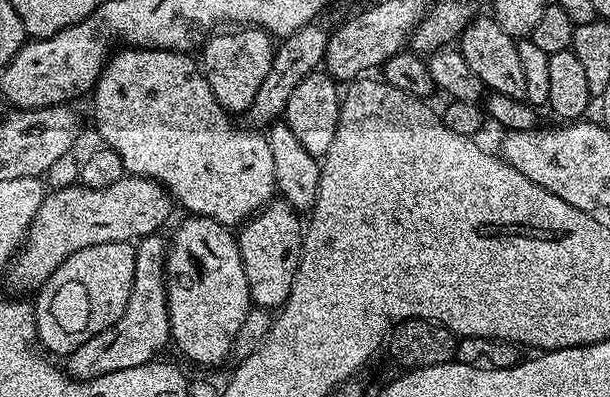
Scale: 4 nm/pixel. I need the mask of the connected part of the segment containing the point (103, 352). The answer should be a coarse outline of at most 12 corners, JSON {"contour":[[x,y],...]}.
{"contour":[[168,242],[135,245],[121,319],[66,354],[74,380],[150,365],[169,345]]}

